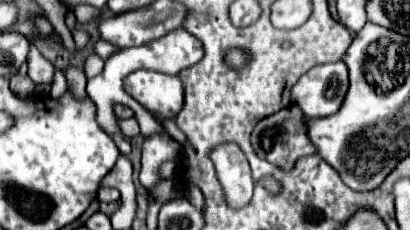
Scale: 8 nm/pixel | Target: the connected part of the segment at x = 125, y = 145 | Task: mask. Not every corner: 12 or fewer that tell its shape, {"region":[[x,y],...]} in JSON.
{"region":[[183,28],[143,46],[119,50],[87,82],[97,122],[123,156],[113,104],[135,108],[123,78],[139,68],[175,76],[203,58]]}

